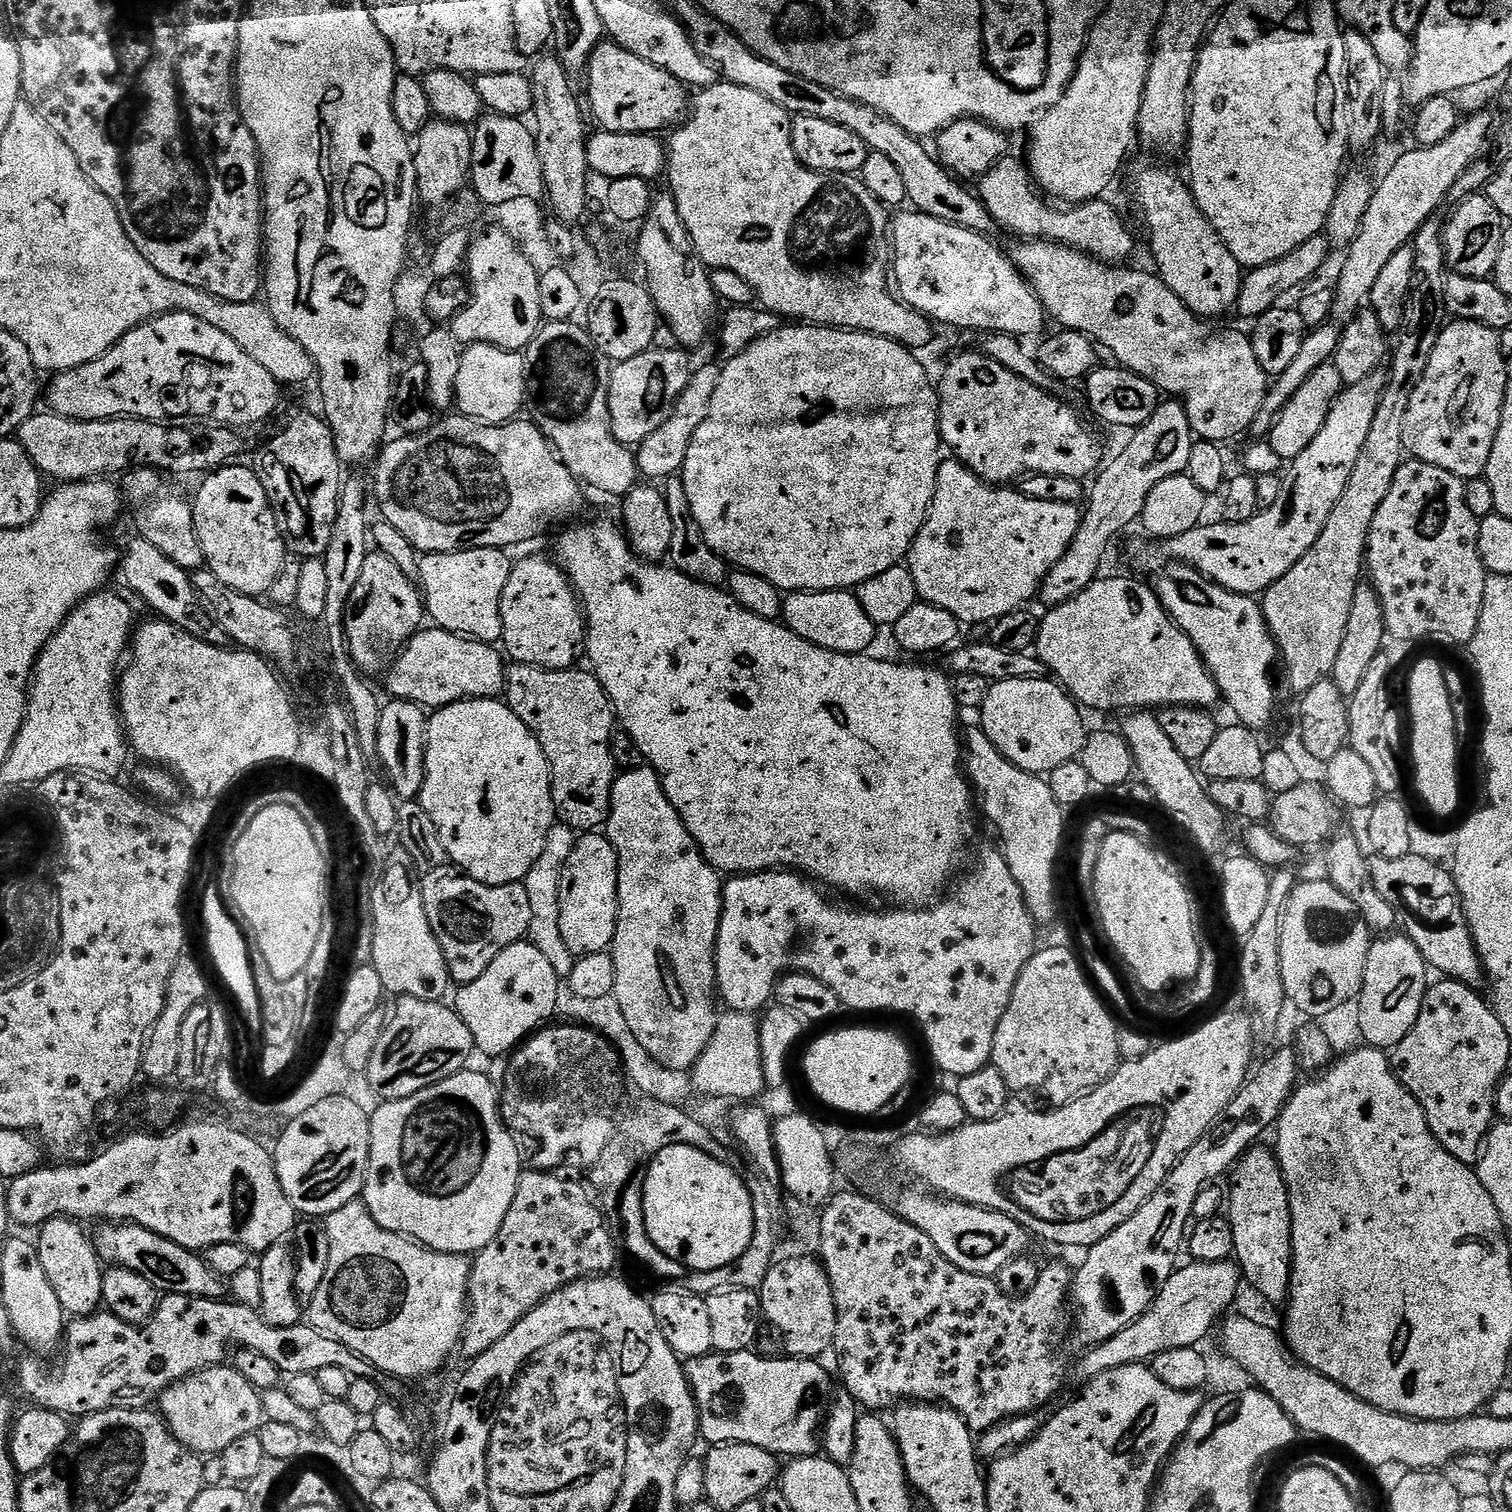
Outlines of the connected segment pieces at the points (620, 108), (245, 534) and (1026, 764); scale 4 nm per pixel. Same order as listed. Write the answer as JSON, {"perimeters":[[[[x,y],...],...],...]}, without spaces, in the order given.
{"perimeters":[[[[601,42],[588,57],[587,76],[588,104],[605,132],[660,134],[667,124],[679,125],[690,108],[690,92],[681,80],[611,42]]],[[[225,466],[203,477],[194,495],[192,513],[204,563],[226,586],[247,596],[263,597],[286,559],[284,537],[260,477],[251,467]]],[[[1055,679],[998,680],[989,687],[986,702],[978,710],[978,724],[992,745],[1014,766],[1047,774],[1083,752],[1086,731],[1079,711],[1076,701]]]]}

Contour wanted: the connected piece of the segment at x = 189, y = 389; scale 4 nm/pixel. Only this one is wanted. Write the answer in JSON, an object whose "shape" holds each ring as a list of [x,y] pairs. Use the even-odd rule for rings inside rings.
{"shape":[[[168,312],[165,316],[154,316],[152,319],[147,320],[146,323],[139,324],[137,328],[130,330],[130,334],[123,336],[114,347],[106,350],[106,354],[102,354],[94,362],[86,362],[69,372],[55,373],[51,377],[51,380],[52,385],[48,388],[47,407],[60,416],[74,418],[75,420],[135,418],[137,420],[154,420],[157,422],[180,422],[185,418],[207,418],[209,421],[217,424],[226,424],[229,426],[256,424],[259,420],[266,419],[279,406],[280,392],[282,392],[281,385],[276,383],[276,380],[270,374],[270,370],[258,366],[258,362],[254,362],[254,358],[250,358],[250,354],[246,354],[242,350],[242,346],[238,346],[238,342],[234,342],[234,338],[230,338],[230,334],[222,334],[222,330],[218,330],[218,326],[210,326],[210,322],[206,322],[189,312]]]}

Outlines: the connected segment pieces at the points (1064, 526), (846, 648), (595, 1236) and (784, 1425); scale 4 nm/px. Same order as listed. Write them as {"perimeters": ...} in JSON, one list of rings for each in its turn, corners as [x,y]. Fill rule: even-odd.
{"perimeters":[[[[955,458],[940,461],[932,505],[908,552],[906,567],[914,578],[917,597],[925,604],[950,610],[961,625],[987,625],[1023,609],[1027,605],[1024,603],[1037,595],[1042,581],[1072,545],[1080,525],[1082,512],[1076,504],[1065,504],[1063,500],[1038,502],[1019,490],[1012,490],[1008,486],[985,484]]],[[[848,590],[787,593],[784,596],[782,623],[794,634],[798,634],[798,638],[806,638],[806,642],[814,642],[814,646],[847,656],[867,653],[878,632],[877,624],[866,618],[866,610],[862,610],[856,595]]],[[[548,1170],[521,1171],[518,1190],[494,1238],[471,1261],[467,1320],[462,1352],[475,1358],[498,1342],[546,1297],[576,1280],[608,1274],[616,1264],[616,1244],[604,1216],[592,1205],[589,1189]]],[[[713,1351],[707,1356],[699,1356],[684,1364],[684,1373],[688,1376],[688,1384],[692,1387],[692,1393],[696,1399],[696,1409],[700,1415],[699,1435],[704,1436],[709,1441],[709,1445],[717,1444],[749,1444],[758,1446],[762,1450],[772,1453],[773,1456],[780,1458],[795,1458],[798,1456],[815,1456],[822,1448],[822,1425],[826,1415],[826,1401],[833,1395],[832,1380],[828,1377],[826,1369],[820,1365],[821,1361],[816,1358],[783,1358],[784,1360],[767,1360],[764,1356],[755,1356],[755,1351],[747,1352],[718,1352]],[[736,1388],[736,1396],[740,1401],[735,1404],[732,1401],[732,1391]]]]}

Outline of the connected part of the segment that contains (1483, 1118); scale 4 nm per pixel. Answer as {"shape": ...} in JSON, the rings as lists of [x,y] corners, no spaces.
{"shape":[[[1447,978],[1439,981],[1441,984],[1433,983],[1424,995],[1422,1010],[1418,1014],[1418,1022],[1398,1042],[1396,1048],[1391,1049],[1390,1059],[1392,1070],[1418,1098],[1422,1110],[1426,1114],[1426,1122],[1438,1138],[1441,1148],[1445,1148],[1458,1162],[1469,1166],[1475,1165],[1479,1160],[1484,1141],[1488,1131],[1491,1130],[1496,1116],[1496,1087],[1504,1079],[1508,1068],[1508,1044],[1510,1038],[1498,1022],[1495,1011],[1479,996],[1475,987],[1467,984],[1459,984],[1457,980]]]}

